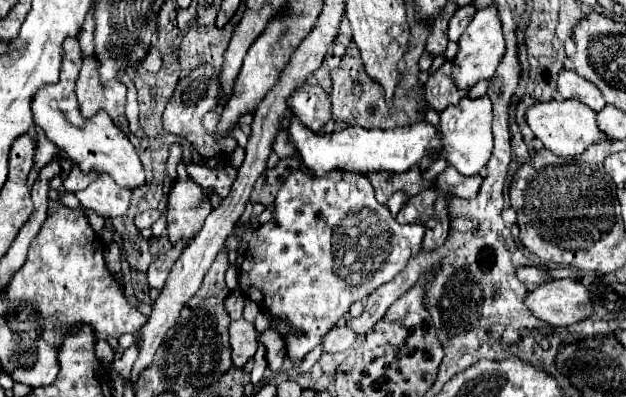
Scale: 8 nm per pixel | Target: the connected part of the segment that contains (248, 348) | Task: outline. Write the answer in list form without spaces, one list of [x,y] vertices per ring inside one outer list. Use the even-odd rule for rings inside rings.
[[[237,319],[229,327],[229,343],[233,351],[233,365],[243,367],[257,351],[257,331],[253,323]]]

